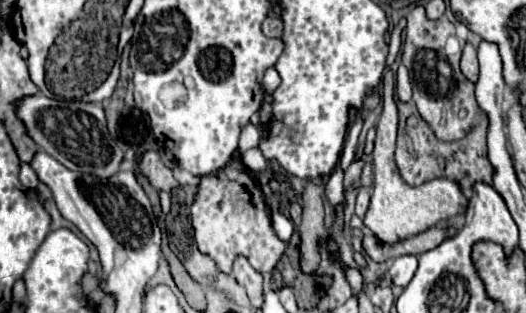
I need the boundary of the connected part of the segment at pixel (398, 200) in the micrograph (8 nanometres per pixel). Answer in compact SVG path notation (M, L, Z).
M388 69L382 79L384 93L384 111L376 125L376 143L374 143L374 191L370 199L370 207L364 217L364 225L382 241L396 243L406 237L418 235L440 221L448 221L456 215L462 215L466 209L466 197L462 195L458 183L450 179L432 179L422 183L420 187L410 187L398 173L394 163L394 145L398 131L398 107L394 101L394 73Z

